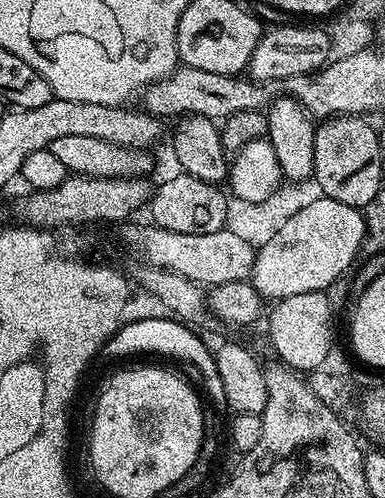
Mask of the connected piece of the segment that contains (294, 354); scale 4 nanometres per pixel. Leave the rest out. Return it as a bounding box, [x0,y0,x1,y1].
[270,292,334,374]

